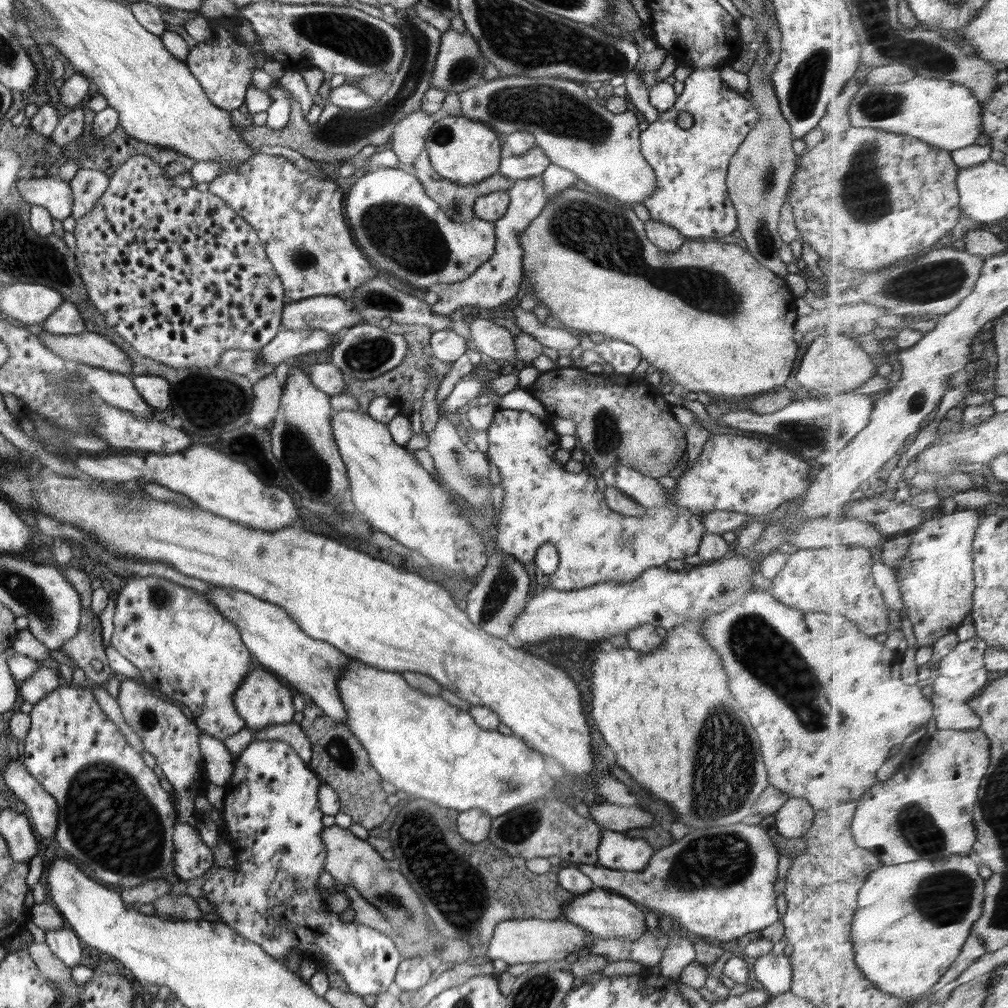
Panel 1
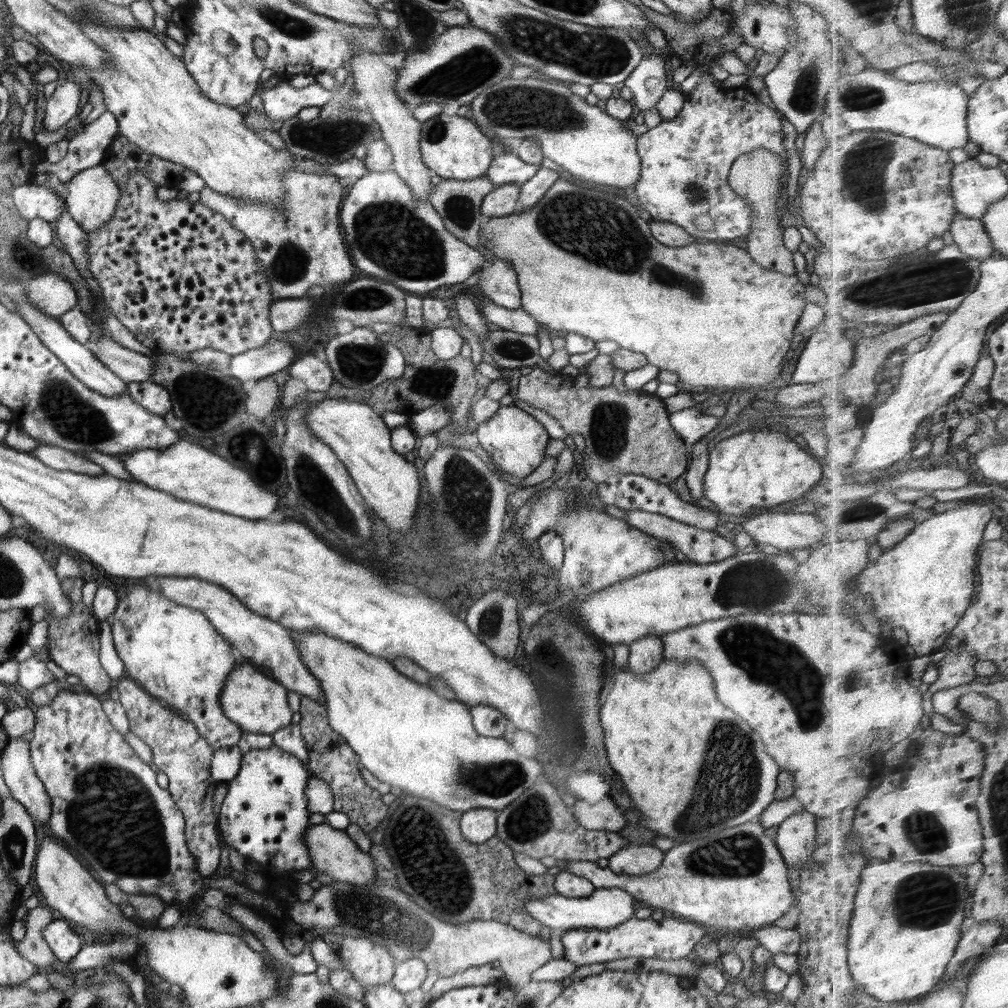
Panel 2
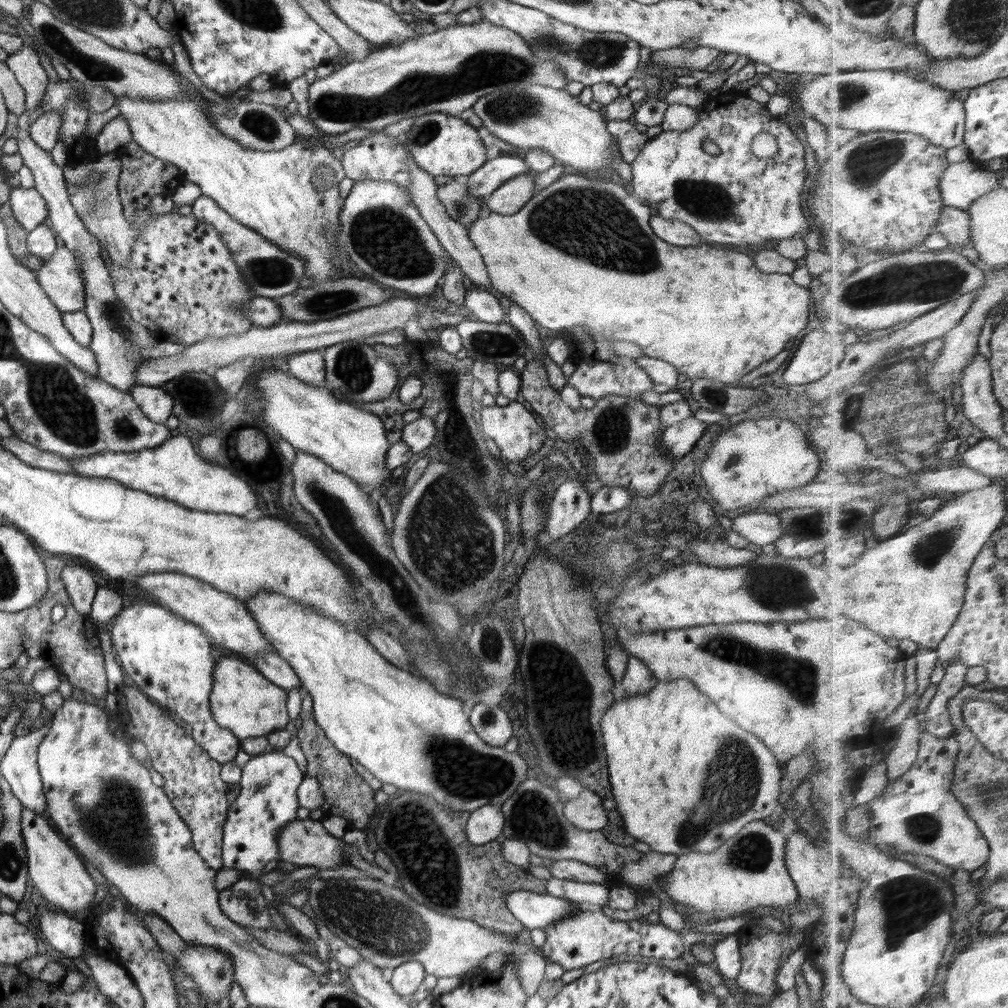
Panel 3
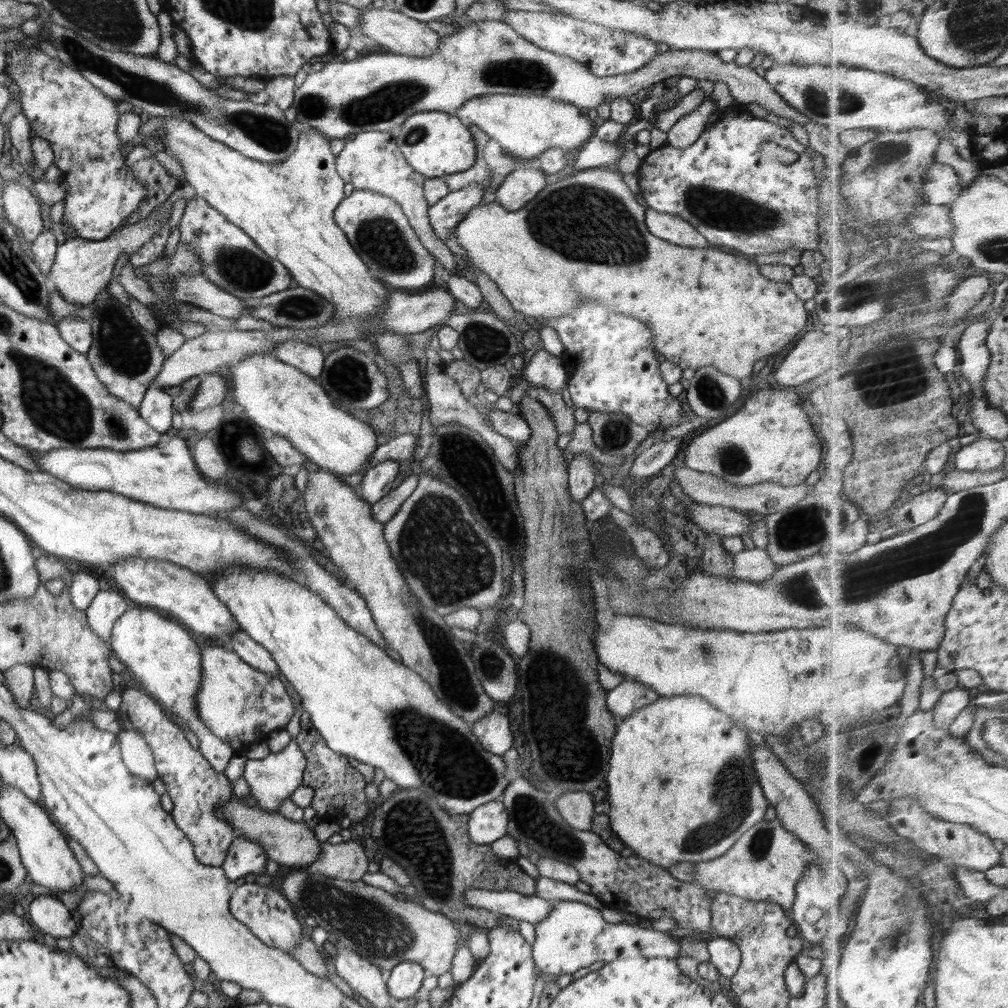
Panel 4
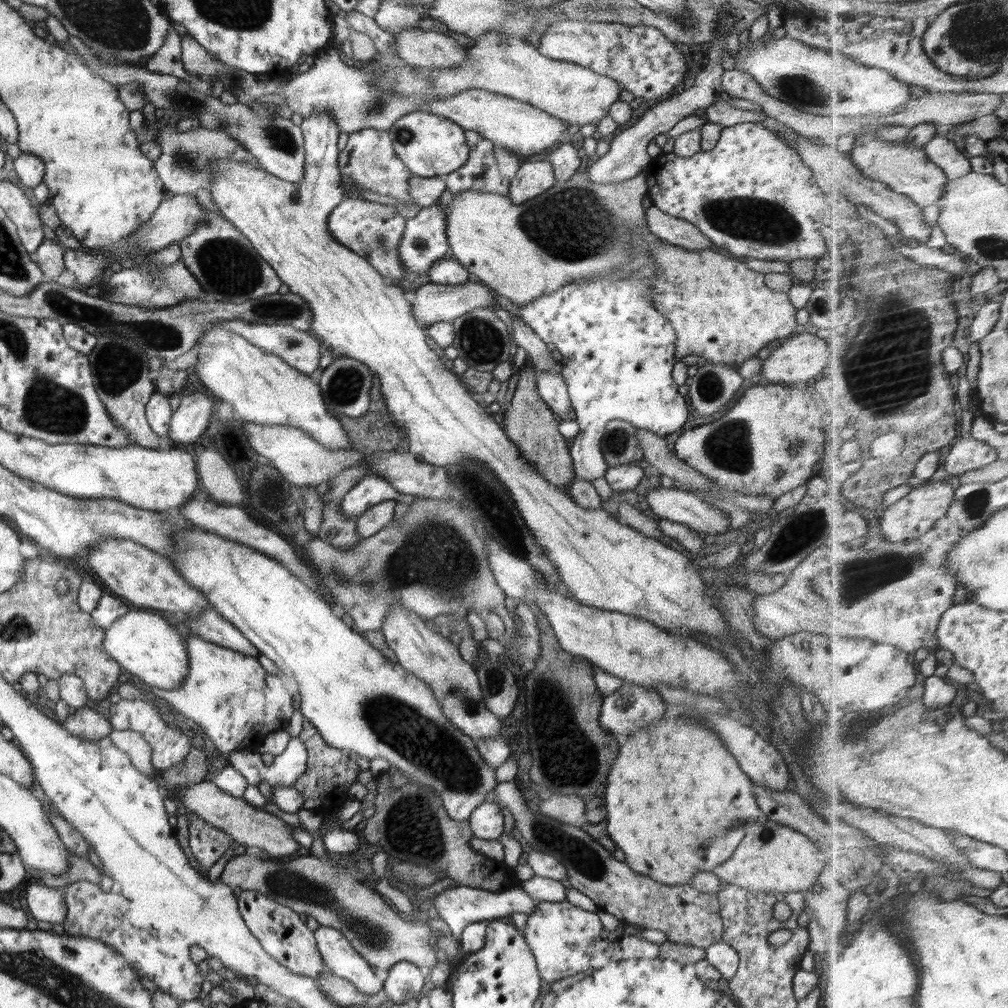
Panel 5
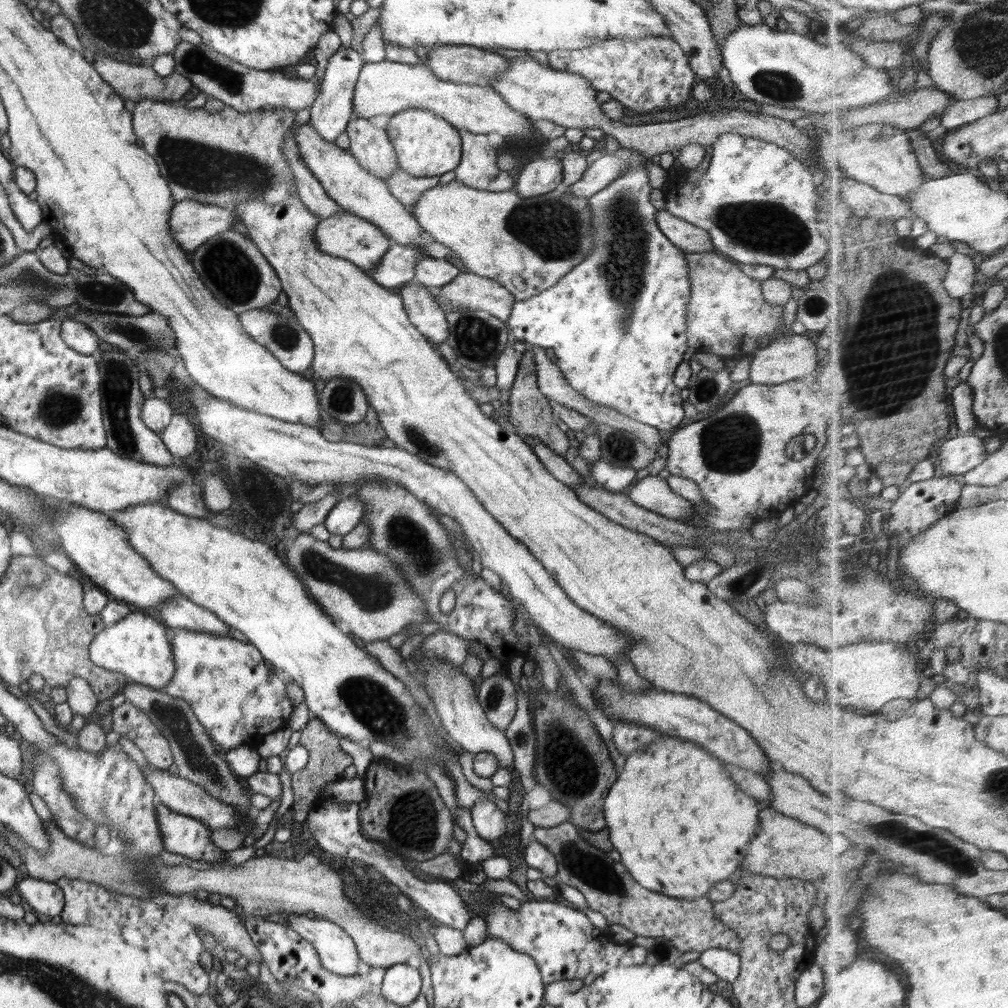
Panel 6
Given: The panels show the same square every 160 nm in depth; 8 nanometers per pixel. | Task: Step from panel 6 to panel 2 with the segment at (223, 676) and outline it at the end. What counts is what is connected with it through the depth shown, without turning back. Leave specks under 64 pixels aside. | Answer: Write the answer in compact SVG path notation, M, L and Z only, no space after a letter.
M248 663L236 665L228 674L222 692L220 692L220 707L232 722L243 731L254 734L274 734L277 730L291 724L292 712L288 705L287 689L277 681L266 678Z

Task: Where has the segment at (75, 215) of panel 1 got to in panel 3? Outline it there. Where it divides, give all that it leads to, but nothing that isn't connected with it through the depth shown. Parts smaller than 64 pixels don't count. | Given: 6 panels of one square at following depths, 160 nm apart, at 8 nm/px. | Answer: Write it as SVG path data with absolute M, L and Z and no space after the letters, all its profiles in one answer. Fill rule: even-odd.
M116 153L99 156L98 160L90 165L73 166L66 164L63 168L63 176L67 186L78 187L78 192L70 195L70 200L78 218L82 220L82 224L93 234L105 247L111 260L118 266L124 266L130 260L131 246L137 239L137 230L124 219L123 207L120 202L118 182L121 174L121 160ZM92 174L99 176L97 184L88 184L84 187L86 181L90 179Z

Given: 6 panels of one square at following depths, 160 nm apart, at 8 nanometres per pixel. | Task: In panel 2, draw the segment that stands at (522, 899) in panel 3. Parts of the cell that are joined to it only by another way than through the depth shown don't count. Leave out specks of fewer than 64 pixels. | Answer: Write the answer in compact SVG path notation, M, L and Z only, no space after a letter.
M595 888L590 896L582 898L558 894L538 896L538 900L526 902L526 910L555 933L577 928L608 930L635 916L634 898L621 888Z

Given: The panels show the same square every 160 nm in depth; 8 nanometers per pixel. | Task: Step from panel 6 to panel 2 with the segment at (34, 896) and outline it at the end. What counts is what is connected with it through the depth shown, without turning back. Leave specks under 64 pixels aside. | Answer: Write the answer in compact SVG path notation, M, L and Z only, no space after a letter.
M56 917L42 931L50 950L62 963L69 963L82 947L80 936L72 929L69 921Z

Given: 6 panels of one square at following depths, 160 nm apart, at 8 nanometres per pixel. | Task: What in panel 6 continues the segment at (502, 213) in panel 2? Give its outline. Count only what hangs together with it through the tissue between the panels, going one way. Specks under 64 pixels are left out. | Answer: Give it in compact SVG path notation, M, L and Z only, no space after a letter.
M560 155L542 158L524 166L515 184L516 193L522 198L532 198L562 187L562 164Z

